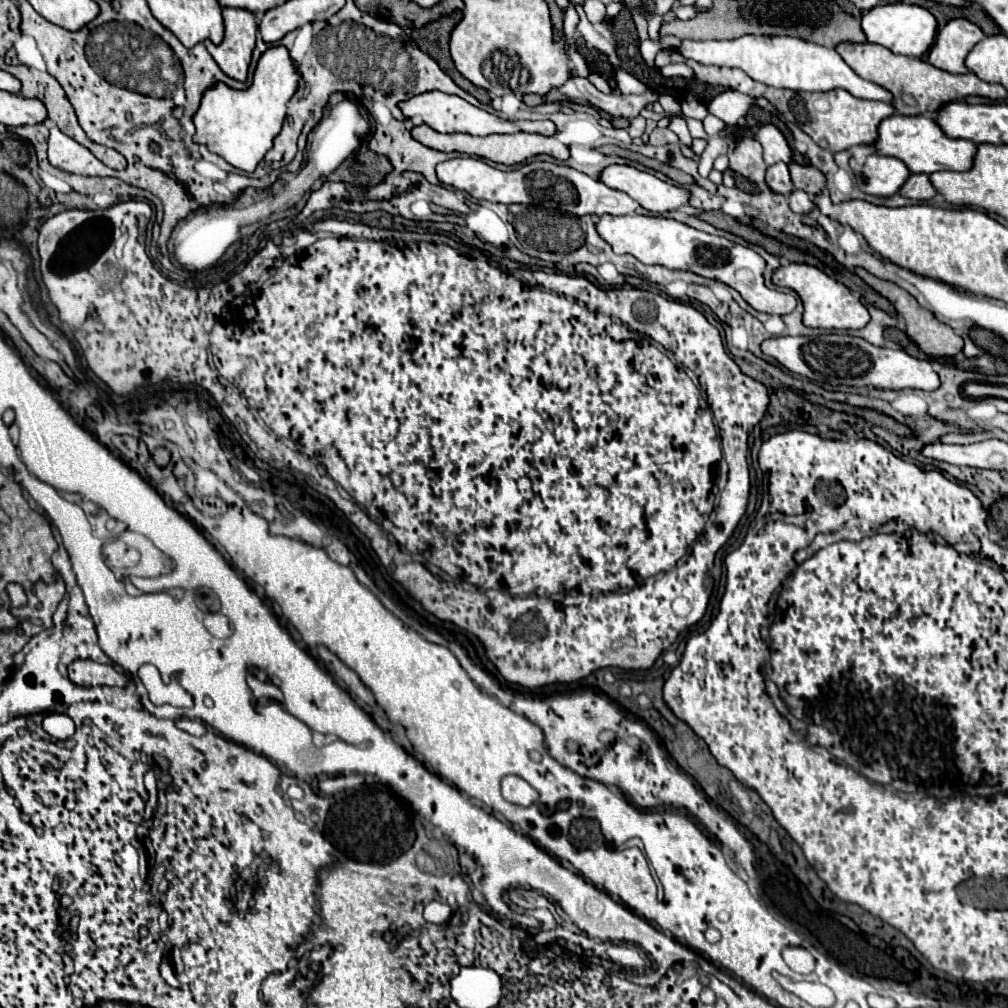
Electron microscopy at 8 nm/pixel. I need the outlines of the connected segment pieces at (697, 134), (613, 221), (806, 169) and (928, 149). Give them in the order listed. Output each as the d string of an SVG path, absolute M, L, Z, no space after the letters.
M681 112L680 115L686 120L687 126L690 129L690 134L692 138L699 138L708 140L708 135L704 130L702 121L687 118Z
M601 216L597 222L599 236L613 248L615 254L631 254L643 264L659 264L671 270L689 270L703 278L719 280L731 288L735 288L755 310L785 316L795 310L797 300L791 294L783 294L779 290L767 288L763 270L765 260L753 252L751 248L745 248L741 244L729 242L727 238L711 236L707 232L695 230L683 222L663 218L663 216Z
M791 160L789 162L789 172L791 172L791 182L795 184L795 188L805 190L809 196L815 196L815 194L825 190L825 180L823 180L823 176L817 168L797 164L795 160Z
M889 116L889 120L881 122L879 138L875 144L879 154L895 156L909 164L913 174L933 174L939 170L953 170L953 172L967 172L973 166L973 158L977 154L977 144L969 140L953 140L949 138L941 126L931 116Z

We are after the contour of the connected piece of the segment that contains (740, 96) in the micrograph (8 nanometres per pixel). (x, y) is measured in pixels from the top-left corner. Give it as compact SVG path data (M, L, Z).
M727 88L725 92L717 94L711 104L709 110L713 112L713 116L721 118L725 124L735 126L737 120L747 114L751 110L751 106L755 106L755 98L747 96L735 88Z

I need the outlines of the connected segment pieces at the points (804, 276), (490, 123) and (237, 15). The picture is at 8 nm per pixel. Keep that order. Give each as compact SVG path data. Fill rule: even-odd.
M787 264L781 266L773 274L773 284L781 288L795 290L805 306L803 312L803 324L809 328L835 328L835 330L857 330L865 328L871 320L865 304L841 282L829 278L823 270L807 264Z
M425 92L421 96L413 96L407 102L401 102L399 106L401 106L401 110L407 118L421 116L421 120L437 132L465 132L465 134L473 134L473 136L515 134L515 132L539 132L539 134L545 134L545 136L555 134L555 124L551 120L537 120L537 122L531 122L531 120L521 120L521 122L505 120L501 116L489 114L489 112L469 104L467 100L463 100L459 96L451 96L451 94L445 94L445 92Z
M225 8L223 18L225 18L223 42L215 46L213 42L207 40L205 48L229 78L245 82L251 64L251 54L255 50L255 34L257 34L255 16L249 10Z

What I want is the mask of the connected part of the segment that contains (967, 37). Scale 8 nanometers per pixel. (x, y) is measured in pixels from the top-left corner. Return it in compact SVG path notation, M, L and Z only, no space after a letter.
M965 18L951 20L943 30L939 30L933 48L929 50L929 62L945 72L965 74L969 72L965 58L983 38L985 34L977 24Z

